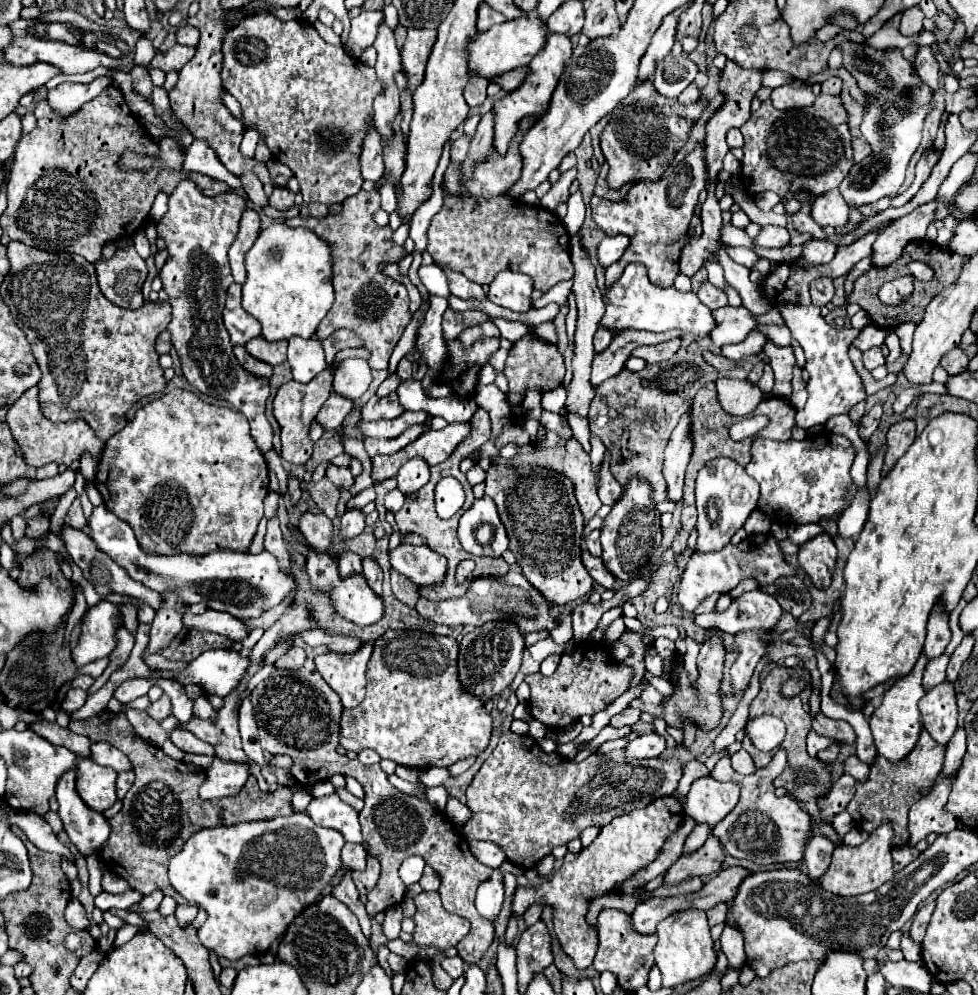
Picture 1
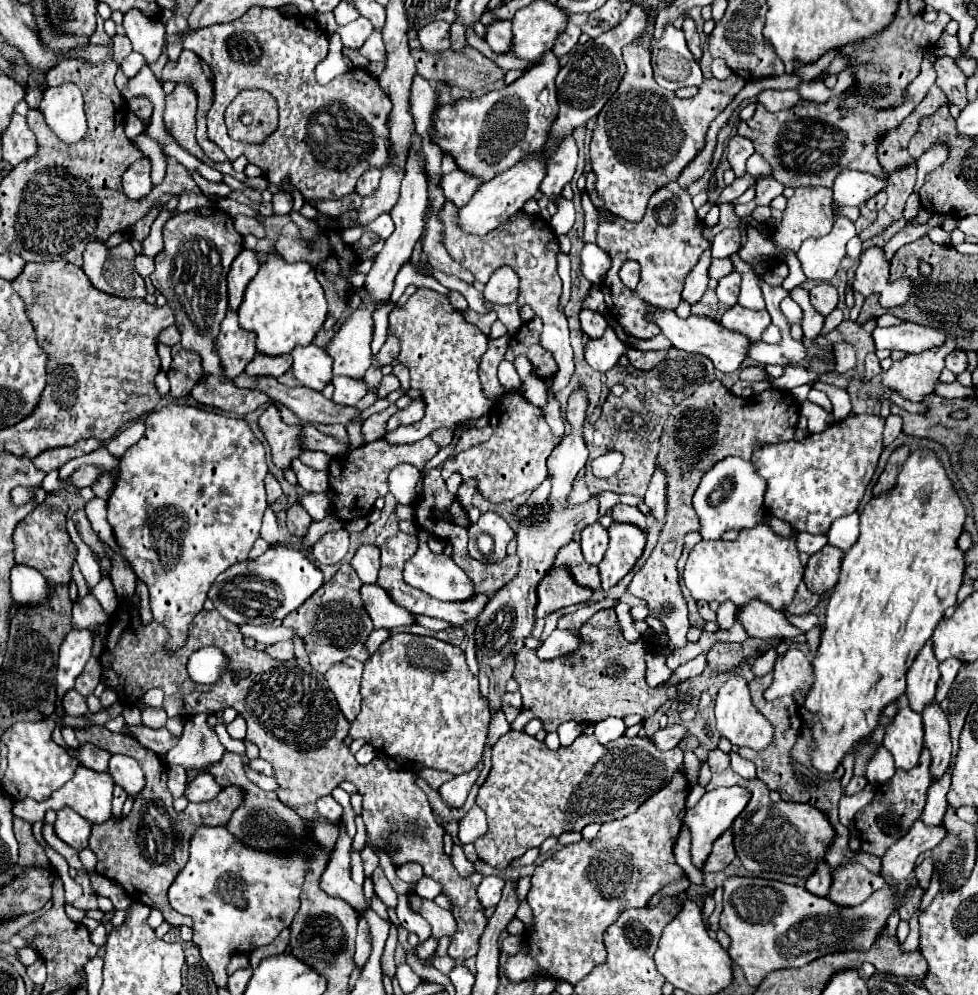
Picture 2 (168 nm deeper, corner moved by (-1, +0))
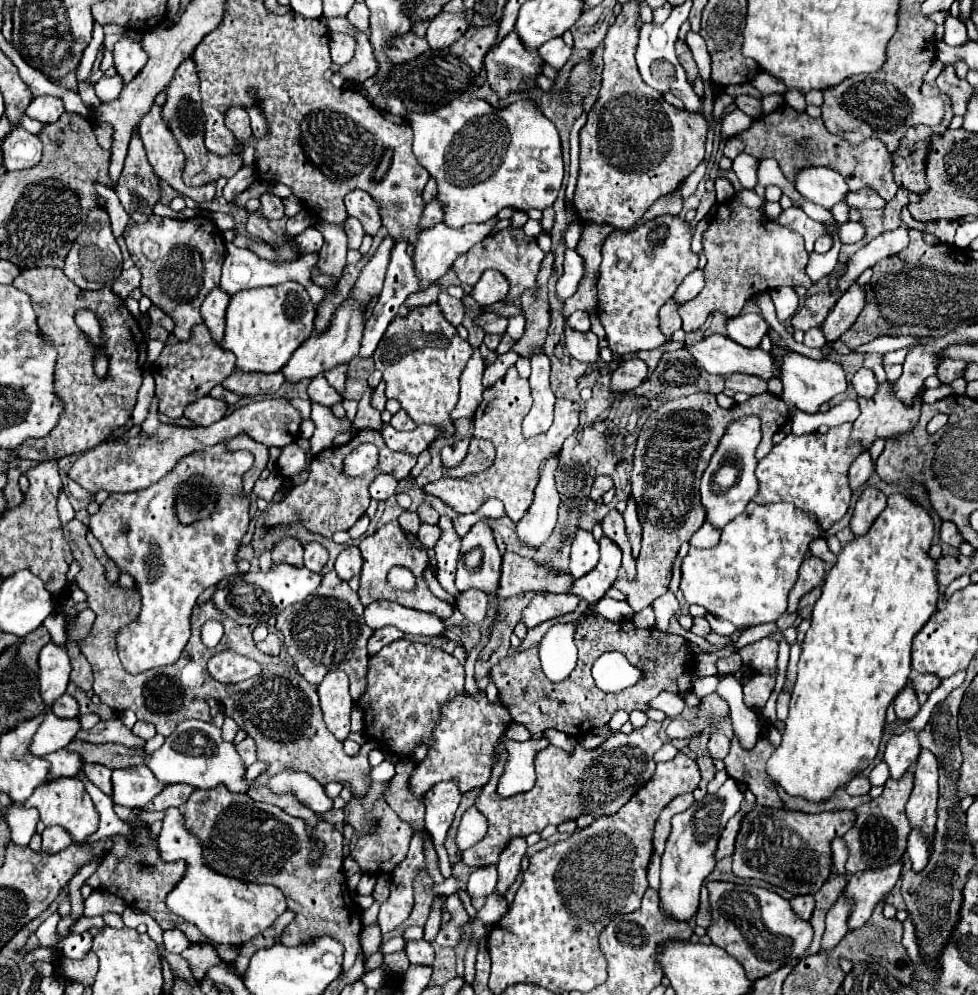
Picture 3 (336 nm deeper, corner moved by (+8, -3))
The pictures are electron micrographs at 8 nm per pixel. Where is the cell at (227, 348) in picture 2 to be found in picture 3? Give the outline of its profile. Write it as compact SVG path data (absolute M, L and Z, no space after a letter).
M204 323L192 329L190 341L186 343L166 343L158 361L152 365L152 377L156 379L156 397L158 411L170 419L182 417L186 405L196 401L212 391L212 387L220 385L232 371L236 369L236 357L220 343L216 343Z

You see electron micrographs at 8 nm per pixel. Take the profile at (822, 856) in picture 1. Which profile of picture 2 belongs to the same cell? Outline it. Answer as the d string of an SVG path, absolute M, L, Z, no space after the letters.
M821 860L819 864L817 864L817 872L813 874L813 876L809 876L807 878L807 890L811 892L811 894L815 894L815 896L827 896L827 892L829 892L829 886L831 886L831 874L829 874L829 866L827 866L827 862L825 860Z

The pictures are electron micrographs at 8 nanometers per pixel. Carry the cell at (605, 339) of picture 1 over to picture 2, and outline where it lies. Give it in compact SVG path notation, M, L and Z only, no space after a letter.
M581 310L581 328L591 336L591 338L601 338L605 328L607 328L607 322L605 318L599 314L599 312L593 312L593 310Z

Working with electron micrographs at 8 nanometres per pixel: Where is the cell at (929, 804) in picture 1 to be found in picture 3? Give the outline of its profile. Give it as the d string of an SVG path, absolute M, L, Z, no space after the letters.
M902 859L892 865L886 865L884 869L882 867L866 869L850 877L850 883L844 889L844 893L856 901L856 907L852 909L848 921L850 929L858 929L868 921L874 907L880 901L884 901L886 895L894 889L896 881L900 879L900 873L902 873Z

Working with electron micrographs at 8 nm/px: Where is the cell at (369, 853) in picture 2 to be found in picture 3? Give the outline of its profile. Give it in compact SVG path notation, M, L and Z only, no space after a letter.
M378 801L374 811L372 811L372 817L378 819L382 825L380 825L380 831L378 833L364 833L358 837L358 843L356 847L350 851L350 857L360 865L362 871L366 873L374 873L374 875L380 875L380 873L392 873L392 869L406 857L408 853L408 845L410 845L410 839L412 839L412 827L408 823L404 823L390 807L388 803L384 801Z

